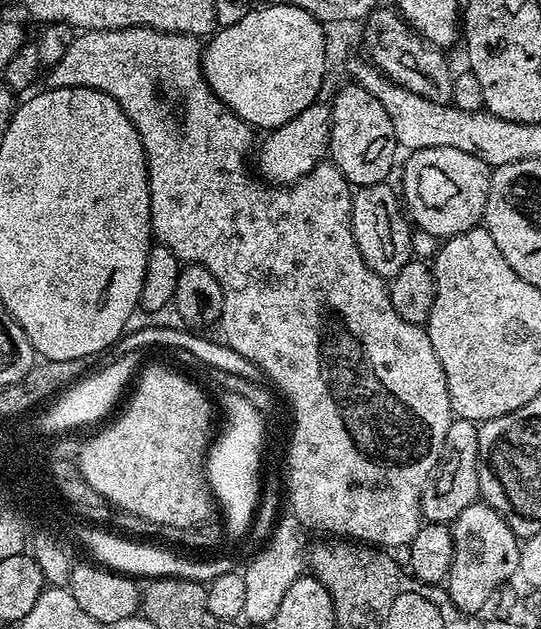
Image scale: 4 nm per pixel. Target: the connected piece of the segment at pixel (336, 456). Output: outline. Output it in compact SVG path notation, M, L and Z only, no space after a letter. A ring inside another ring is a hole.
M119 28L118 30L102 30L101 32L85 32L81 31L79 34L73 35L70 42L70 50L66 50L66 54L62 54L62 62L58 62L55 66L47 69L48 88L93 88L102 94L106 94L110 98L114 98L114 102L118 102L118 106L122 106L124 113L130 118L130 122L134 126L134 130L138 130L138 138L144 147L144 157L148 163L148 193L150 194L150 222L152 223L152 235L156 244L166 246L178 257L184 264L201 264L206 266L206 270L210 270L210 274L214 274L214 278L218 278L218 282L222 286L222 298L224 299L224 312L220 316L218 325L219 331L224 331L222 336L223 343L233 348L238 354L248 359L250 363L256 364L260 368L261 373L265 377L269 376L272 379L272 384L281 392L282 395L288 399L288 404L292 407L292 437L288 440L288 480L286 479L286 504L292 507L291 515L303 526L305 529L311 530L313 528L316 532L333 532L331 535L336 538L347 538L352 542L363 542L369 546L379 546L384 550L393 550L392 548L403 549L405 546L412 543L414 534L418 534L422 517L420 515L420 499L424 493L424 489L428 487L430 481L433 479L434 473L432 471L439 469L442 464L442 457L444 454L444 443L446 442L446 430L450 430L454 419L452 410L452 403L450 402L450 394L446 386L446 370L442 370L442 362L438 362L438 354L434 354L434 346L430 342L427 331L421 325L411 324L406 322L406 318L402 318L398 314L398 310L394 310L394 302L388 293L388 284L385 277L379 276L374 270L370 270L370 266L366 266L366 262L362 258L362 254L356 245L356 239L352 233L352 193L353 189L350 187L348 180L338 169L335 164L331 162L321 162L314 170L307 172L297 184L289 184L287 186L273 186L263 179L254 177L248 173L248 168L244 165L244 159L248 155L251 157L254 152L254 140L252 144L252 135L254 129L252 125L248 124L242 118L235 116L231 109L227 107L214 93L211 86L208 84L207 77L204 76L204 69L202 67L202 44L195 36L189 36L182 32L159 32L153 28ZM184 100L184 109L181 112L176 112L176 104L182 103Z

